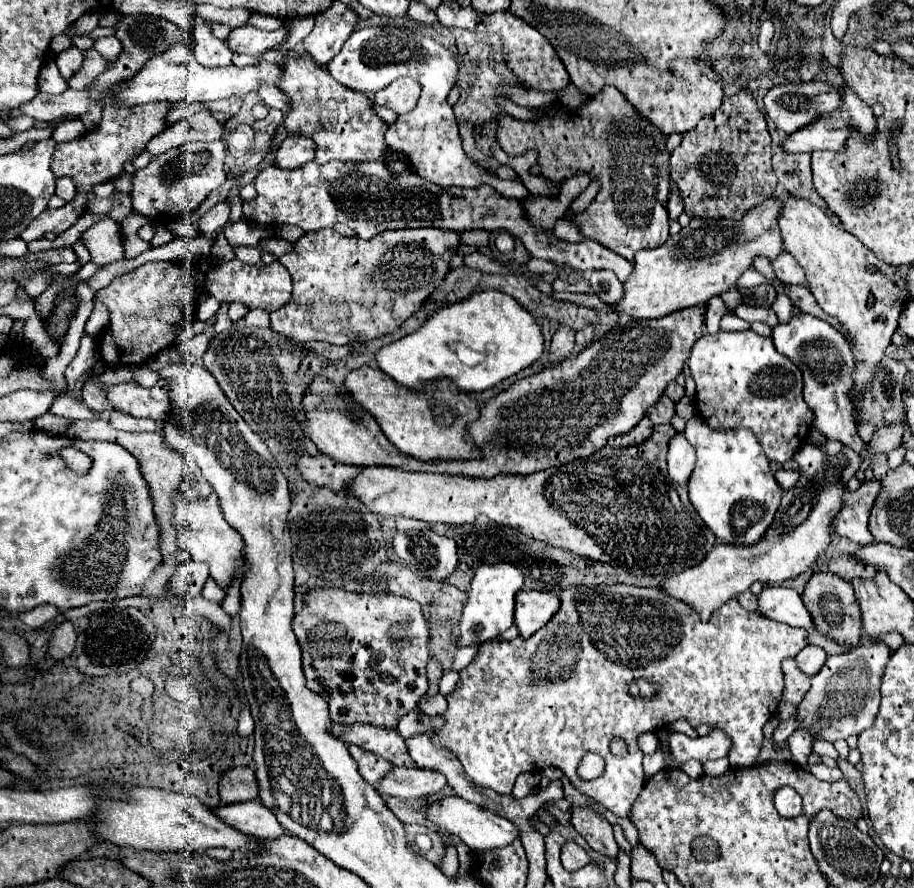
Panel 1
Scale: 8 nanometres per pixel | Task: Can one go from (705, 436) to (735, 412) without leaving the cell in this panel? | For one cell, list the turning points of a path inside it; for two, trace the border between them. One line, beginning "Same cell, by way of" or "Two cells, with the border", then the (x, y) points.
Two cells, with the border (697, 415), (703, 418), (711, 427), (720, 430), (739, 427), (750, 429), (761, 442), (763, 451), (770, 462)

